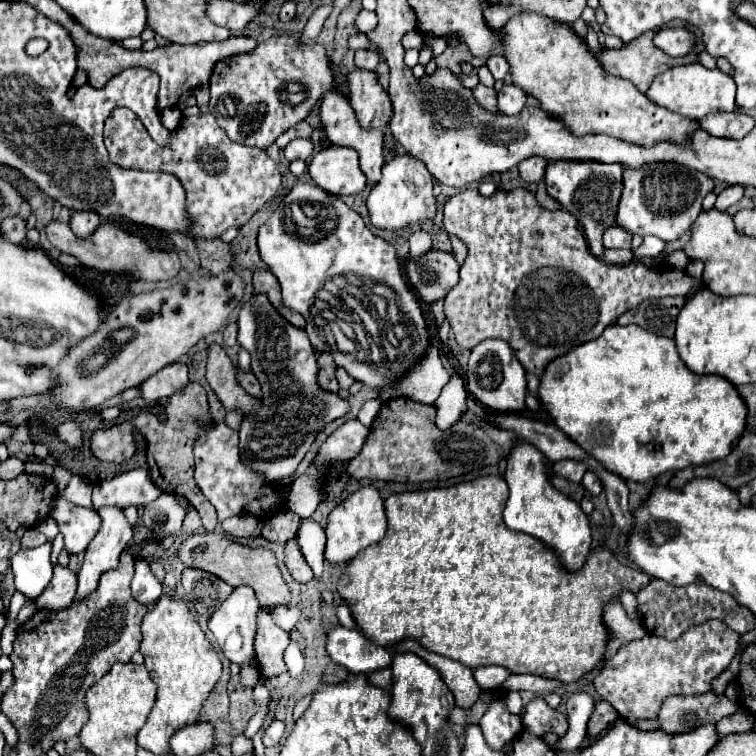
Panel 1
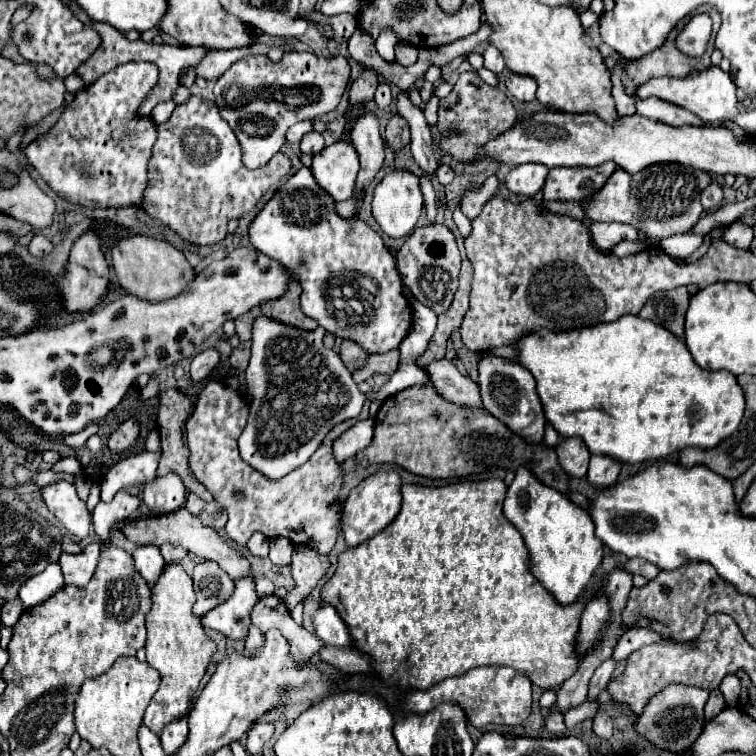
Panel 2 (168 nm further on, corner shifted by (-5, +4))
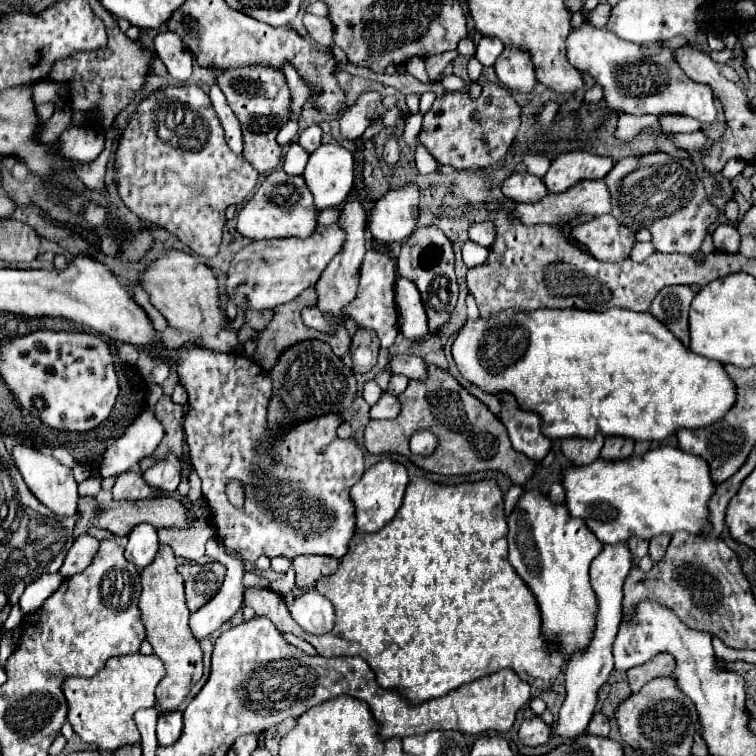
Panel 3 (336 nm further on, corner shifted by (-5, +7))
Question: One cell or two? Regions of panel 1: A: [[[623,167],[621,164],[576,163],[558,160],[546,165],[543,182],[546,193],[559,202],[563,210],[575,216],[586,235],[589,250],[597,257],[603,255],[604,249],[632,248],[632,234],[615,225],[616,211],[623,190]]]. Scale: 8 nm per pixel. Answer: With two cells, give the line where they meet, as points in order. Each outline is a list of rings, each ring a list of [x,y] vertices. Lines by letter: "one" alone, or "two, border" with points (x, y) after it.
A: two, border (614, 225), (608, 226), (600, 235), (604, 248)

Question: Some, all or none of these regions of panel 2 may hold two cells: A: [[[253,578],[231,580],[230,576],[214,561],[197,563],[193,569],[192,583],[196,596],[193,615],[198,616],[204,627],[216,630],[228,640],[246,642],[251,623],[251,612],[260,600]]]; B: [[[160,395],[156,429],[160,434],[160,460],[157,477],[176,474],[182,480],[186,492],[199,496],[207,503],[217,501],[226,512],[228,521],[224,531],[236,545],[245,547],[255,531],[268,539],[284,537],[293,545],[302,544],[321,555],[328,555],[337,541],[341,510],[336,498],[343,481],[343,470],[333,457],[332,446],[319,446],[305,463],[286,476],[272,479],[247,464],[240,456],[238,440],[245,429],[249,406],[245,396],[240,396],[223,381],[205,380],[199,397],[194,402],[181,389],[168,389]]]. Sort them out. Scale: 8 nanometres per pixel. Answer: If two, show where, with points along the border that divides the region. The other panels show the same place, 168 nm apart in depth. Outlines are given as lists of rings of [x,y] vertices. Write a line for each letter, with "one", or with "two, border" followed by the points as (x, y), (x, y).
A: two, border (235, 581), (232, 593), (222, 603), (207, 611), (200, 618)
B: two, border (196, 402), (184, 426), (189, 451), (188, 466), (214, 500)

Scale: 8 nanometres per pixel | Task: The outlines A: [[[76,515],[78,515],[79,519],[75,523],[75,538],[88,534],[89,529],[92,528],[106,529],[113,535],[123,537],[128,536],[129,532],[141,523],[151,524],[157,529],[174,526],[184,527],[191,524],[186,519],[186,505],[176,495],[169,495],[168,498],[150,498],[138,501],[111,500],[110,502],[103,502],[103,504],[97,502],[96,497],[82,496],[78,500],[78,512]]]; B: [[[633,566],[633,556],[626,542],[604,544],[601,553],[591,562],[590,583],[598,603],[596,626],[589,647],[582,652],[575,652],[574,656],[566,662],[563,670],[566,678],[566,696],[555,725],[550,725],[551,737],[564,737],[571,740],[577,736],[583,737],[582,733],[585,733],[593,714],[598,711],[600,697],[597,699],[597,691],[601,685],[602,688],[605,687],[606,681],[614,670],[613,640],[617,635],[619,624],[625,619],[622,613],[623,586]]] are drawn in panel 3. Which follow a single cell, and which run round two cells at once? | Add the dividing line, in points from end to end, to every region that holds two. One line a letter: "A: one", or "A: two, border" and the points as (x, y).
A: one
B: one

